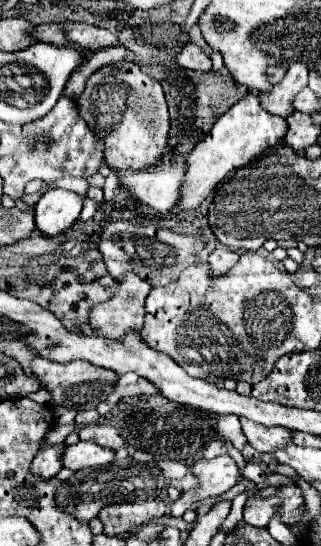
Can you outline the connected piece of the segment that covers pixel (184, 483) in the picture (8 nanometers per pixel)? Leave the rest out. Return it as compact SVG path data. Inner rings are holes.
M188 466L188 472L186 472L184 478L180 478L180 480L170 480L170 486L174 486L174 488L180 490L180 492L188 492L188 490L196 488L196 484L198 484L198 478L194 476L192 466Z

